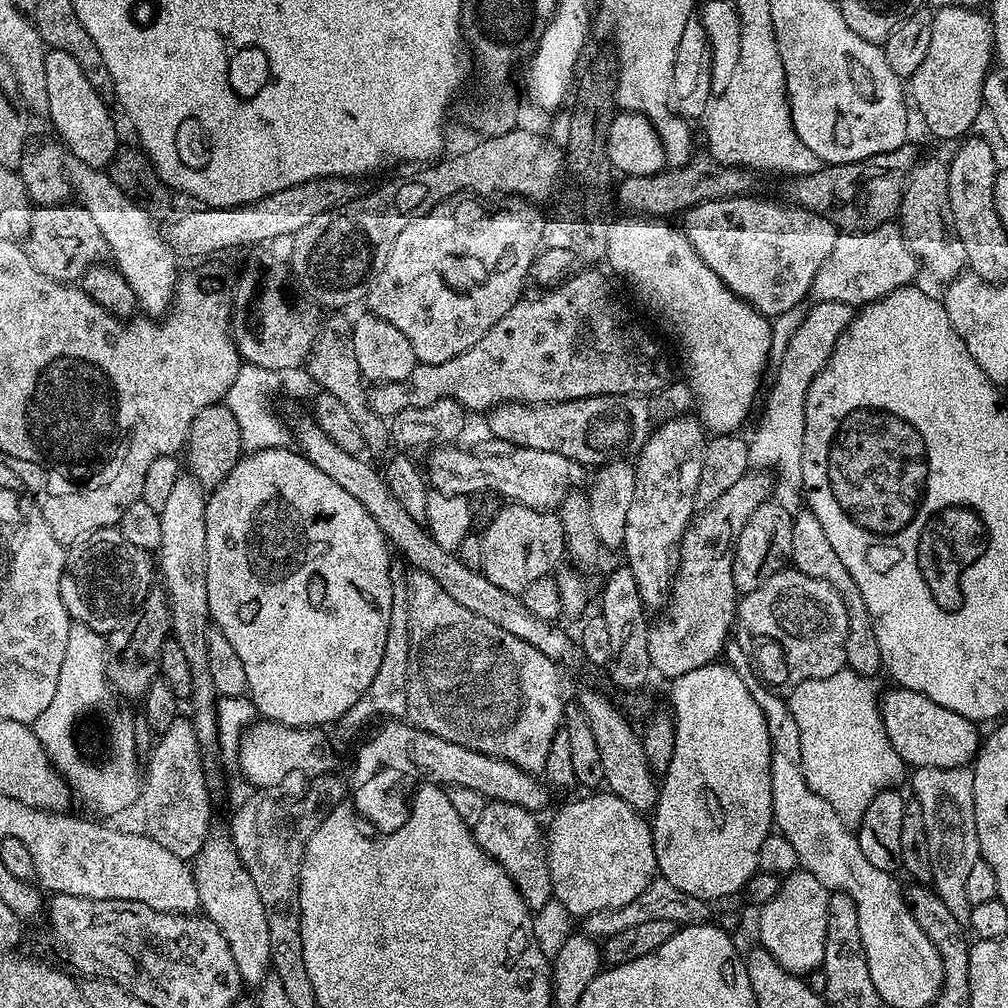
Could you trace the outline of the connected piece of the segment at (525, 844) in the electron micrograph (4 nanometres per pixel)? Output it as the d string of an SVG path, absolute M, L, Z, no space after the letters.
M491 801L482 810L482 818L471 825L472 836L476 845L514 882L514 886L522 894L533 913L542 910L552 899L552 883L548 869L548 853L546 840L542 835L542 824L539 824L537 813L526 810L522 806L514 806L510 802Z

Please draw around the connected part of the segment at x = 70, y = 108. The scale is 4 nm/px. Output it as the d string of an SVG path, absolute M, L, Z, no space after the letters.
M53 48L45 51L44 65L48 99L46 116L47 119L52 119L63 147L70 153L71 159L86 162L86 166L91 168L107 169L108 163L117 154L118 143L116 144L116 124L104 105L105 97L94 86L90 86L90 82L86 82L82 66L78 66L78 62L74 62L74 58L66 54L66 50Z

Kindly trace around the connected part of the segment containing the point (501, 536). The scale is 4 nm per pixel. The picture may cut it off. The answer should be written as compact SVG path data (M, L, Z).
M511 502L485 526L479 533L482 542L482 566L480 571L494 586L502 586L502 590L524 591L530 582L538 582L538 578L549 575L552 567L561 559L565 559L564 531L560 525L559 515L539 508L527 508Z

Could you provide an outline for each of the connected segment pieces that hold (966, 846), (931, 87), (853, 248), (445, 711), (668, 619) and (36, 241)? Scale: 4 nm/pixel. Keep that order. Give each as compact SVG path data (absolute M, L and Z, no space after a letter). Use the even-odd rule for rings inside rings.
M971 767L918 768L911 773L911 795L922 806L926 822L926 842L930 846L931 887L946 902L950 914L967 925L972 904L966 902L966 882L974 862L980 859L978 830L974 822L974 774Z
M962 5L937 7L930 30L930 50L926 50L922 66L910 77L911 103L915 111L920 111L929 134L940 140L956 142L967 137L980 112L982 116L983 83L994 64L994 49L991 19L980 12Z
M889 222L869 232L850 232L836 237L836 249L822 262L822 270L814 274L813 301L840 302L853 306L872 304L894 290L907 288L918 273L916 255L908 248L903 231Z
M415 570L408 573L408 642L410 666L406 682L407 723L430 734L438 734L438 738L446 738L446 742L458 742L458 746L466 746L470 750L478 750L502 758L527 772L543 773L546 766L546 753L550 750L550 742L554 734L563 725L566 707L566 700L560 697L561 669L553 660L546 658L546 654L542 654L540 650L534 650L530 642L522 642L522 638L514 638L514 634L506 634L502 626L494 626L494 622L490 622L487 618L478 618L478 614L466 610L466 606L458 606L458 602L454 602L454 598L450 598L450 594L446 594L446 590L442 590L442 586L438 586L438 582L430 578L430 574L422 574Z
M749 470L722 498L693 515L692 523L684 531L680 539L680 558L676 562L676 575L672 577L672 590L666 607L659 613L660 621L653 623L648 630L648 649L653 673L675 678L682 674L690 674L690 670L698 670L698 666L706 666L717 659L716 656L725 649L728 631L737 623L736 609L738 593L734 586L732 573L732 555L738 542L738 534L742 534L742 526L750 522L750 514L758 510L758 506L769 503L774 492L774 482L764 470Z
M76 202L33 207L26 251L38 274L61 282L79 281L87 268L107 261L110 256L106 238L102 238L94 218Z

